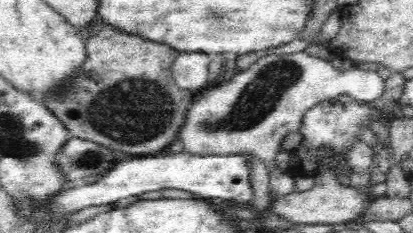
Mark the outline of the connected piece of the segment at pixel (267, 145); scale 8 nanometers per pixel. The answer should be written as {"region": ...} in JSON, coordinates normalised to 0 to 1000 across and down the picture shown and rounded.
{"region":[[[734,215],[627,245],[603,296],[574,309],[554,348],[475,399],[426,597],[443,652],[472,670],[608,661],[656,717],[685,597],[729,554],[736,494],[768,442],[843,408],[889,442],[930,395],[930,343],[913,305],[847,292],[818,305],[799,258],[746,236]]]}

